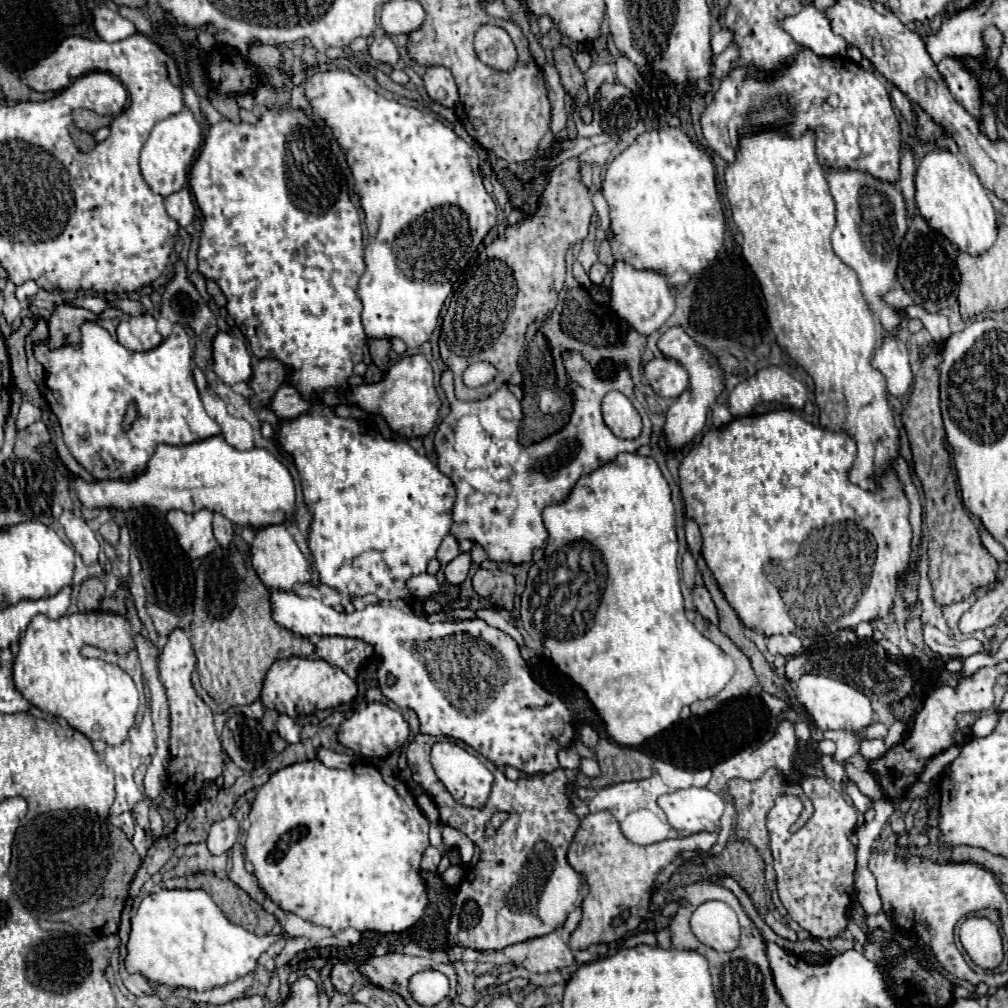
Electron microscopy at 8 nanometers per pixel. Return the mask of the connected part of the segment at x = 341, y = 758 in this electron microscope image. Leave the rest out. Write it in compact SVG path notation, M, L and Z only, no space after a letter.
M318 748L316 750L316 760L322 762L324 766L328 768L348 768L352 764L352 756L346 756L346 754L338 754L338 752L332 752L328 748Z

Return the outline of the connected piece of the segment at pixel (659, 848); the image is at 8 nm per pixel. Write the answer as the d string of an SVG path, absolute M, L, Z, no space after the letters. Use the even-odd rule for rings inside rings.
M600 810L596 814L584 816L568 848L568 864L586 878L590 892L582 902L582 920L570 936L570 948L582 950L582 948L588 948L590 944L624 938L624 934L634 930L638 922L646 916L648 902L652 896L652 884L660 868L670 864L682 850L706 852L712 848L716 840L718 840L716 832L698 832L676 840L662 840L650 846L638 846L638 844L632 844L622 834L620 824L608 810ZM624 910L628 910L628 916L622 916L622 920L616 920Z

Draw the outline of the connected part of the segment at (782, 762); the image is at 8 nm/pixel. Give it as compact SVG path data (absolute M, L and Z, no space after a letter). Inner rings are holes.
M782 722L776 730L776 736L770 738L768 742L764 742L762 746L752 746L752 748L746 748L742 752L738 752L736 756L724 760L722 764L714 766L712 768L712 778L708 784L708 788L716 794L720 794L722 798L728 794L728 782L732 778L744 778L744 780L753 781L762 776L767 768L778 768L780 772L784 774L790 774L790 760L794 758L796 754L796 734L794 734L794 726L790 722Z

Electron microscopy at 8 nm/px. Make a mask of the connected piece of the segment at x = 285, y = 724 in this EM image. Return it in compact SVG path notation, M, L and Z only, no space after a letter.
M280 714L280 718L278 718L278 732L280 732L280 736L286 740L286 742L290 742L290 744L296 744L298 742L298 726L294 724L294 720L292 718L288 718L286 714Z

